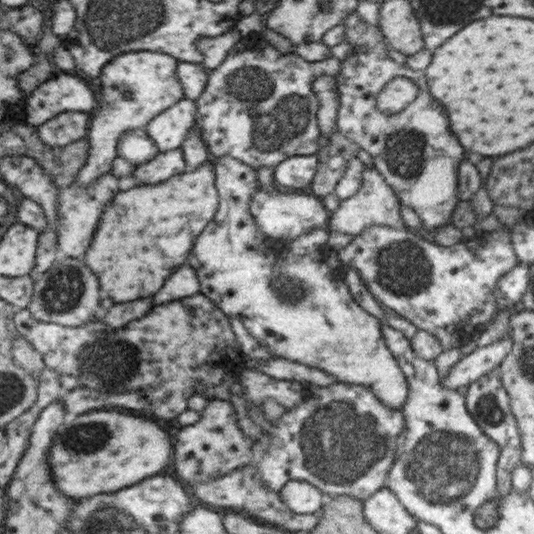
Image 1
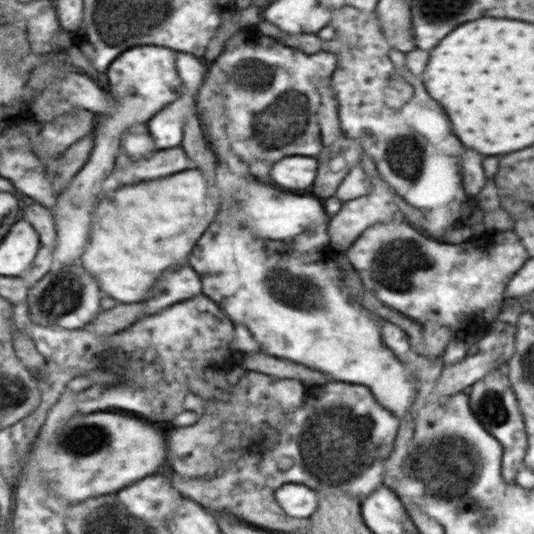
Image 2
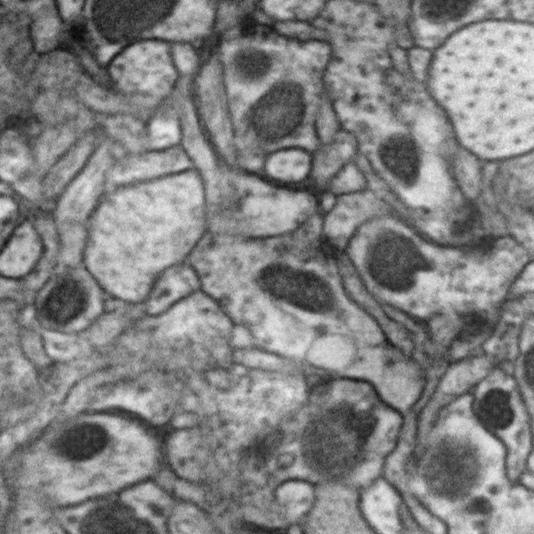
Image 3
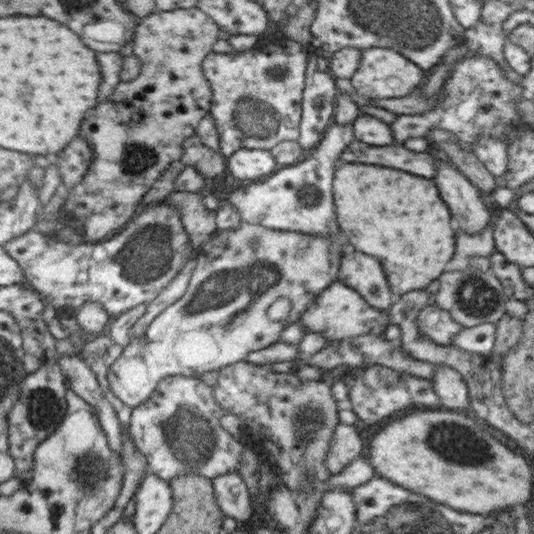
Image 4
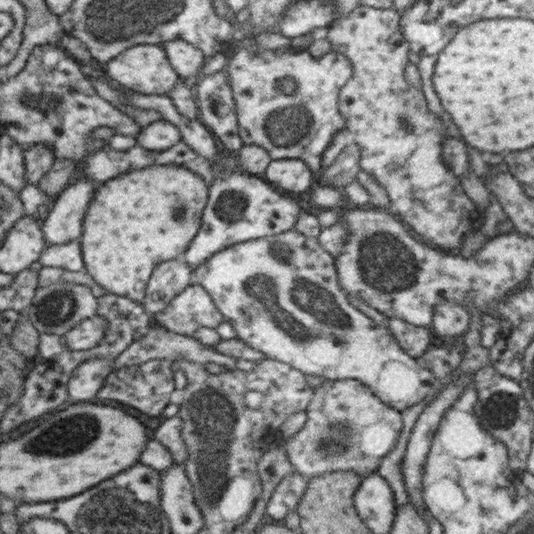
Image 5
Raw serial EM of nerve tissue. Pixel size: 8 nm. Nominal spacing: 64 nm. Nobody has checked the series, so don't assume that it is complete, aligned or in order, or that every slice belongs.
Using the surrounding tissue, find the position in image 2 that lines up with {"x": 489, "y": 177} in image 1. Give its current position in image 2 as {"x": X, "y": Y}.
{"x": 495, "y": 175}

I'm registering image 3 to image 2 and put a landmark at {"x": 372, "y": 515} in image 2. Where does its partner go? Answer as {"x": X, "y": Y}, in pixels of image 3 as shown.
{"x": 372, "y": 510}

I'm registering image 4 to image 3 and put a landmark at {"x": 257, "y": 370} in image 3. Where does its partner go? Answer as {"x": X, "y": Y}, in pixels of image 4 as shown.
{"x": 267, "y": 366}

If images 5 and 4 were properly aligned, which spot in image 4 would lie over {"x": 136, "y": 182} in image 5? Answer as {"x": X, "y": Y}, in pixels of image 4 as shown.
{"x": 401, "y": 178}

